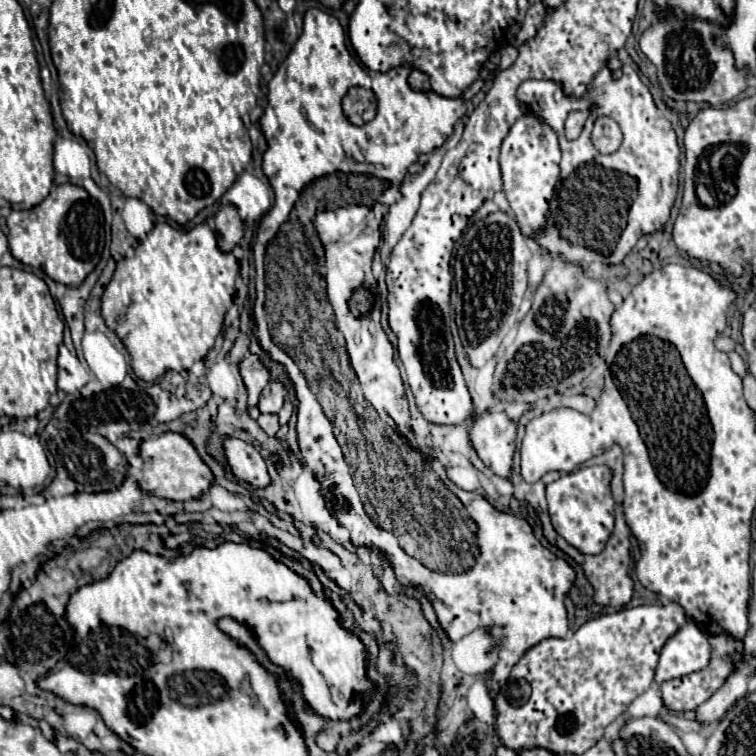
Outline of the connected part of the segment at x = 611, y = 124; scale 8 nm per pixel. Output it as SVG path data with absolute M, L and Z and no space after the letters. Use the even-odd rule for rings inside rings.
M597 118L593 126L593 140L595 148L603 154L611 154L621 146L621 130L619 124L611 118Z

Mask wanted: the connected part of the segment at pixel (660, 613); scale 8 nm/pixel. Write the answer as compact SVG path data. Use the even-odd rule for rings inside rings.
M647 604L593 618L579 630L575 630L575 634L569 638L547 638L539 642L539 646L533 646L511 672L511 678L523 678L529 682L531 696L521 704L513 704L515 698L507 698L505 690L501 690L495 698L499 740L513 750L545 748L553 754L583 754L585 750L595 746L605 728L651 686L663 644L687 622L691 622L691 618L679 604Z

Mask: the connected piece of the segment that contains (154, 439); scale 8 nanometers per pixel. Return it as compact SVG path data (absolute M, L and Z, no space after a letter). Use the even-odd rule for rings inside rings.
M165 432L151 436L141 444L143 466L143 490L167 500L191 500L201 498L213 484L213 472L201 460L195 446L179 432Z

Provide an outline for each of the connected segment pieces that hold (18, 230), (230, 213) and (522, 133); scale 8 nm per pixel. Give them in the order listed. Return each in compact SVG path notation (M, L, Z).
M73 184L51 188L49 196L31 210L13 210L7 226L9 248L15 260L43 270L55 282L71 288L77 288L95 270L105 246L103 210L99 202Z
M221 206L215 216L217 246L221 252L231 252L243 238L243 220L233 206Z
M523 114L509 130L499 154L503 192L527 238L545 230L549 216L549 202L559 180L559 142L555 130L539 116Z

